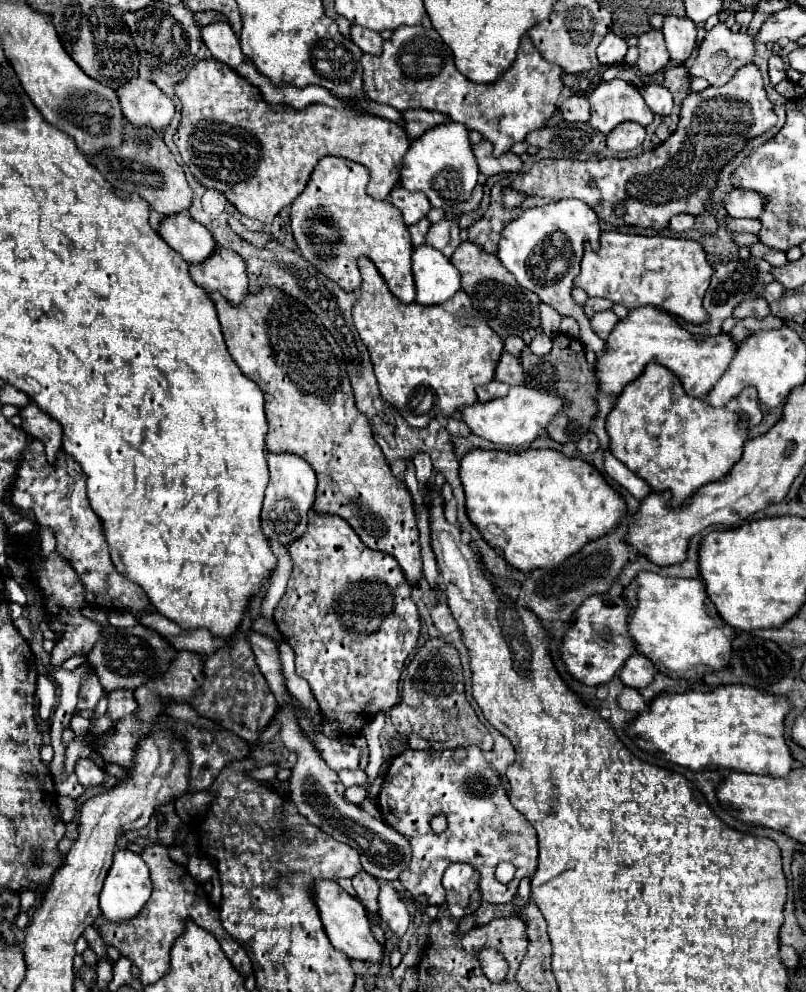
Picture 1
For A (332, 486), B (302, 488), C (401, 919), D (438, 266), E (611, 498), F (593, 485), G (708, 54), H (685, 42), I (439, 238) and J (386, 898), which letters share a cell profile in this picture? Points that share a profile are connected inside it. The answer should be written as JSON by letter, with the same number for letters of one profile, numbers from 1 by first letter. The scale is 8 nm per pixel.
{"A":1,"B":2,"C":3,"D":4,"E":5,"F":5,"G":6,"H":7,"I":8,"J":3}

